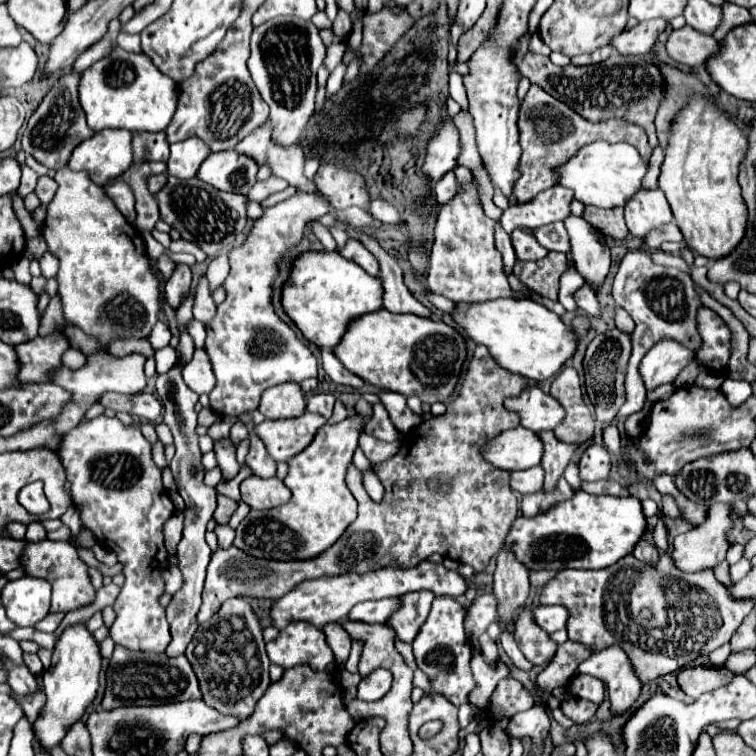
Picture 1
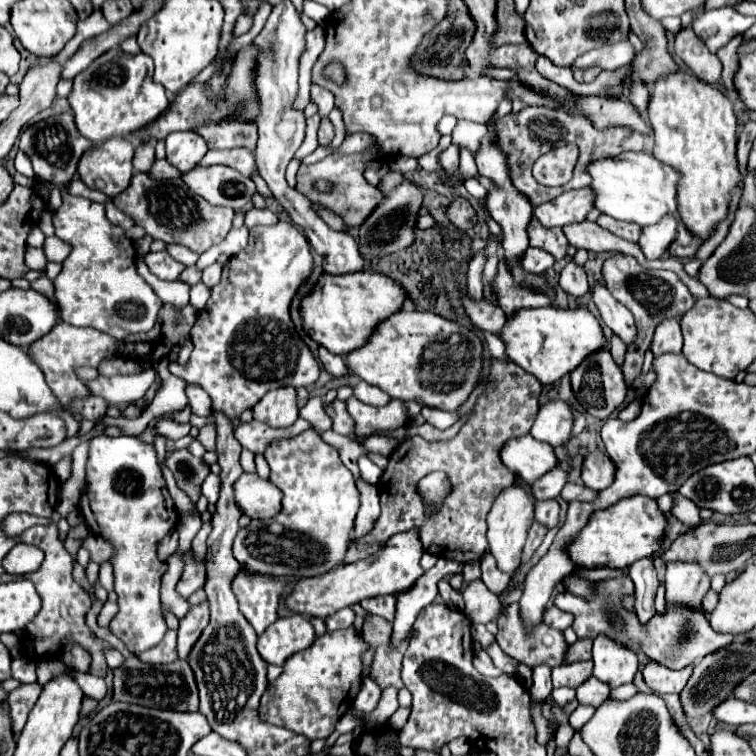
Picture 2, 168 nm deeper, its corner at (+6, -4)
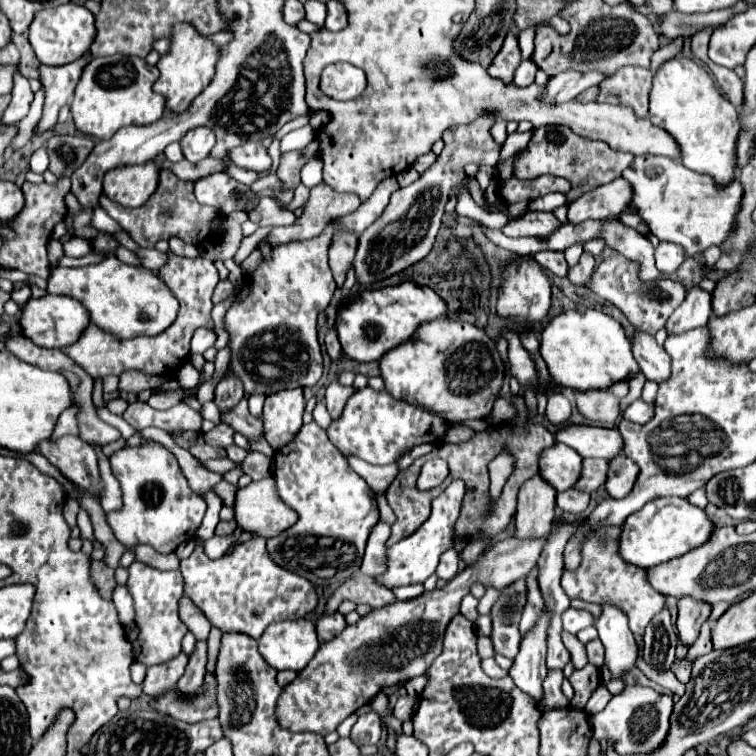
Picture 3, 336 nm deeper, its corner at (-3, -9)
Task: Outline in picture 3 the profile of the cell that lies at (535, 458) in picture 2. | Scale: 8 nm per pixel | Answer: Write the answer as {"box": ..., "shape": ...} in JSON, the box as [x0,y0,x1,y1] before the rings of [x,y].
{"box":[539,444,583,490],"shape":[[[553,444],[541,454],[539,460],[539,470],[543,478],[555,488],[555,490],[567,490],[573,488],[575,482],[579,480],[581,468],[583,468],[583,458],[569,446],[565,444]]]}

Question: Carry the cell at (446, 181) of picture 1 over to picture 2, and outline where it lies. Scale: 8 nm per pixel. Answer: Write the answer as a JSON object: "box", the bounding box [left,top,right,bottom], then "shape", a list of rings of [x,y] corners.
{"box":[440,145,460,174],"shape":[[[450,145],[442,155],[440,155],[440,163],[449,174],[457,174],[460,159],[460,149],[458,145]]]}

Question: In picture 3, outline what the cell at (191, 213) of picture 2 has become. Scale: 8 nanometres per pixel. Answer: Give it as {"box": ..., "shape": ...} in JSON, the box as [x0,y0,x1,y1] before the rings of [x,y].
{"box":[99,170,217,248],"shape":[[[169,170],[161,174],[159,188],[151,196],[151,200],[141,208],[123,208],[117,202],[111,202],[105,194],[99,198],[99,206],[137,242],[141,248],[155,248],[159,240],[169,240],[171,236],[179,236],[185,244],[201,244],[217,236],[217,210],[211,206],[203,206],[195,200],[193,182],[181,180]]]}

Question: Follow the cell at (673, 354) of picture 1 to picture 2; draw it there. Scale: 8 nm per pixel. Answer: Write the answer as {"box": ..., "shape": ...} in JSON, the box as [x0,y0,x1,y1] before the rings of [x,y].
{"box":[650,319,682,357],"shape":[[[680,319],[662,321],[654,333],[650,351],[654,357],[662,353],[682,353],[682,333],[680,333]]]}

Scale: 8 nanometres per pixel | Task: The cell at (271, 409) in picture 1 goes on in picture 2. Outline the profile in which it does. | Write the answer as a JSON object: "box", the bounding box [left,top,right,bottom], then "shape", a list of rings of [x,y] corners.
{"box":[254,387,298,427],"shape":[[[278,387],[268,391],[254,407],[254,419],[268,423],[272,427],[288,427],[298,419],[296,405],[296,389],[294,387]]]}

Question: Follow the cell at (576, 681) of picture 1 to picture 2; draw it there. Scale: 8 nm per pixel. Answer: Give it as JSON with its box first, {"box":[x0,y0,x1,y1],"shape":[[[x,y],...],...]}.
{"box":[576,677,610,707],"shape":[[[588,677],[578,689],[576,689],[576,699],[584,705],[592,705],[592,707],[598,707],[602,705],[602,701],[608,699],[608,693],[610,693],[610,687],[602,681],[598,681],[596,677]]]}

